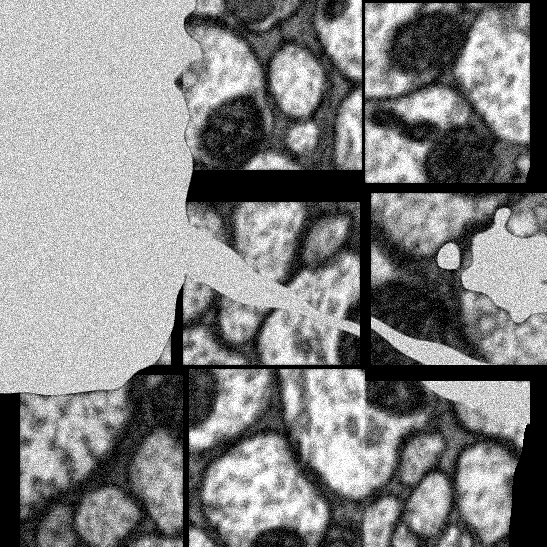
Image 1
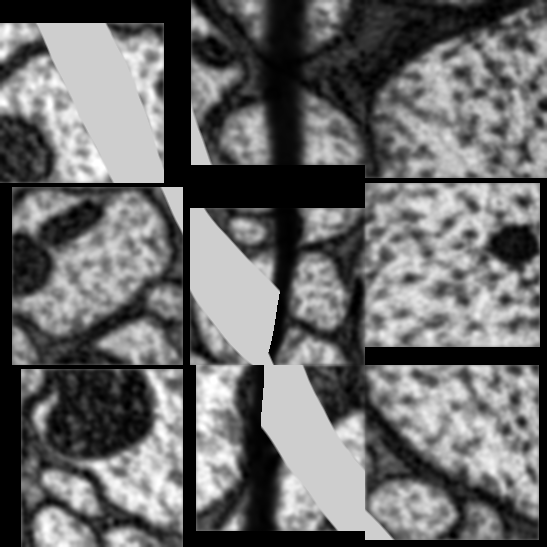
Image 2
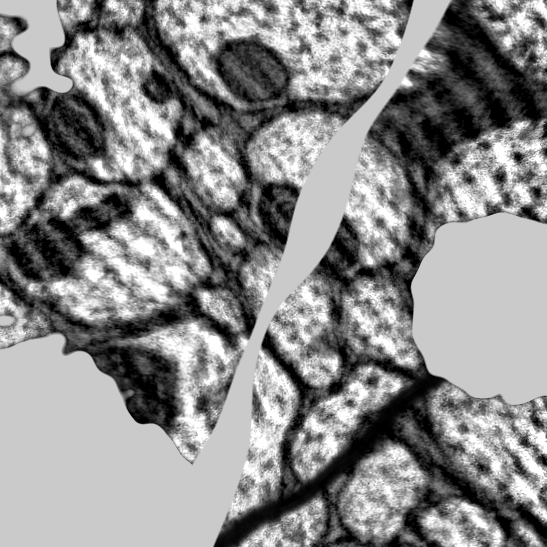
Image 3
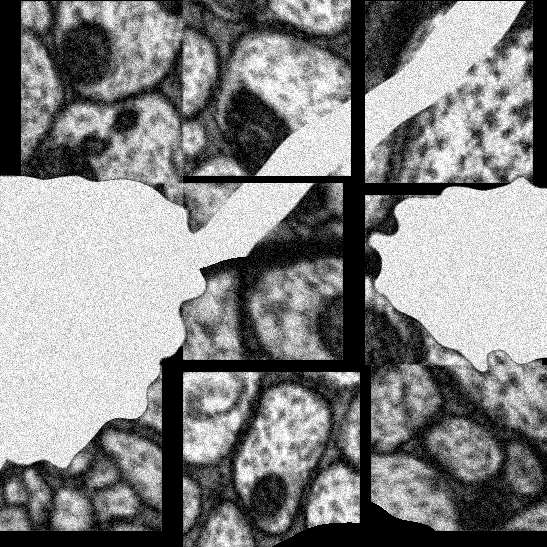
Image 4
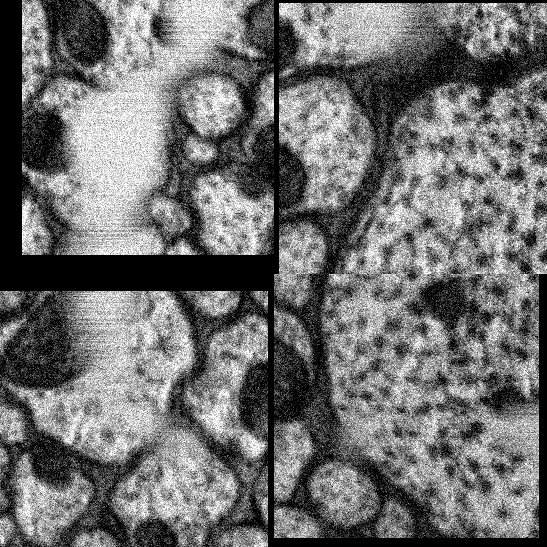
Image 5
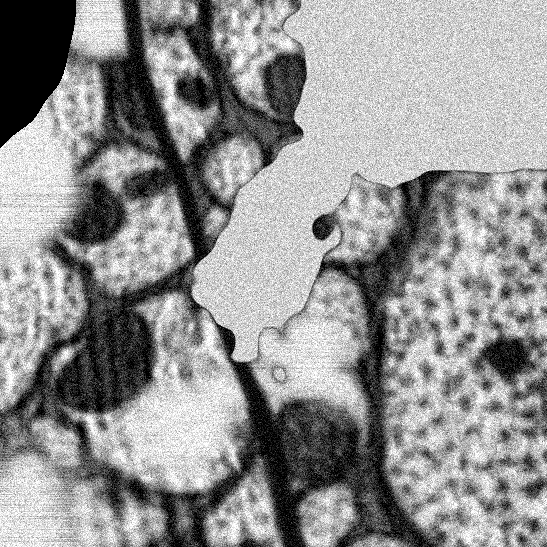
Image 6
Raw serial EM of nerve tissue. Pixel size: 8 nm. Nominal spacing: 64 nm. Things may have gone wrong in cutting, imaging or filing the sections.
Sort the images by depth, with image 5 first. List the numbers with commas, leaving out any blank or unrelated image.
5, 6, 2, 3, 1, 4

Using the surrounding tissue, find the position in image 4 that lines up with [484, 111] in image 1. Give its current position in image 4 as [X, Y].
[38, 137]

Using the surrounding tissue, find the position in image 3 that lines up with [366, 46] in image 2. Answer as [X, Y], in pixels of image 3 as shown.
[465, 102]

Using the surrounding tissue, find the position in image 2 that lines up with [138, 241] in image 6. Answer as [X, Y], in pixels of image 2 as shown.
[74, 283]

